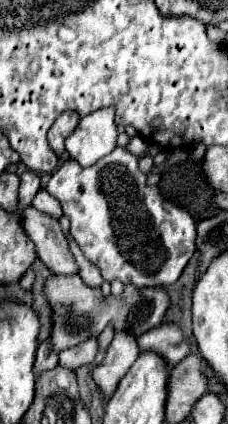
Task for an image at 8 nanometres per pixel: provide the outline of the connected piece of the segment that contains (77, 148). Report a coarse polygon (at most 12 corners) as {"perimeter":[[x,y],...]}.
{"perimeter":[[101,108],[65,140],[81,166],[117,146],[115,110]]}

